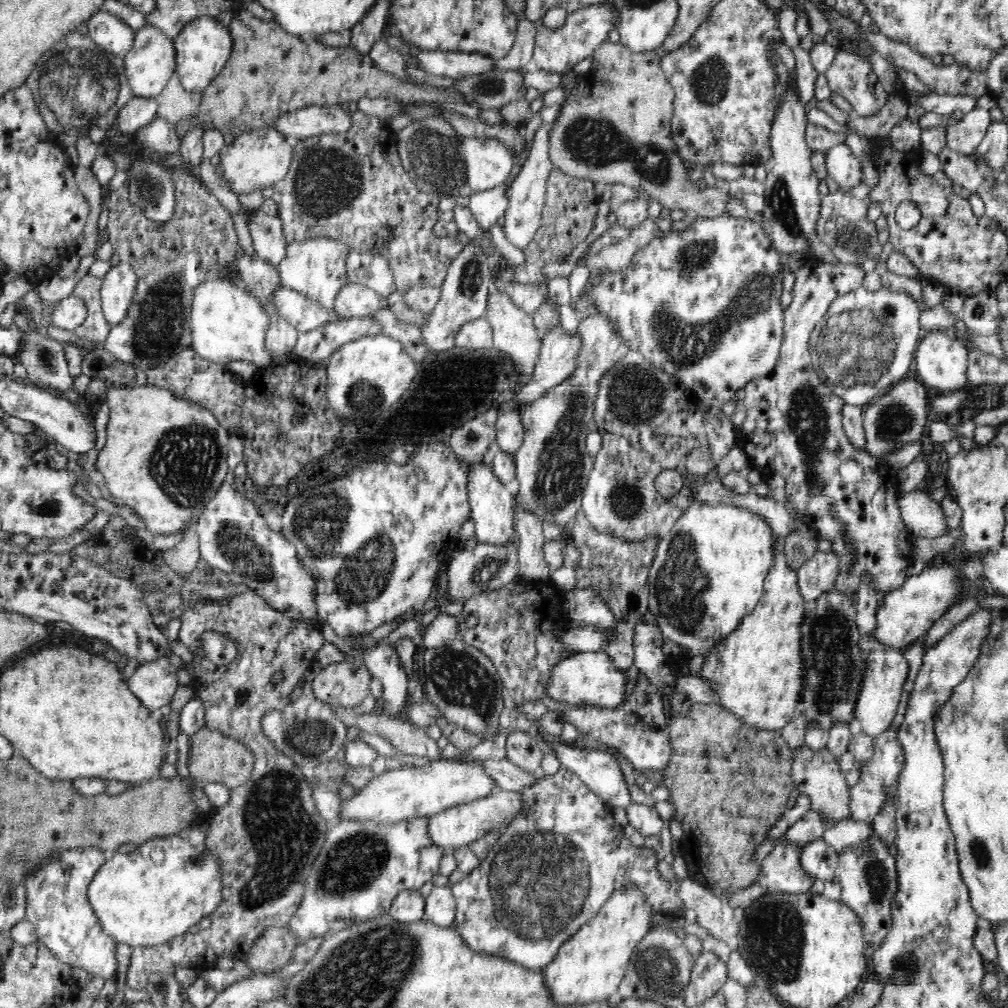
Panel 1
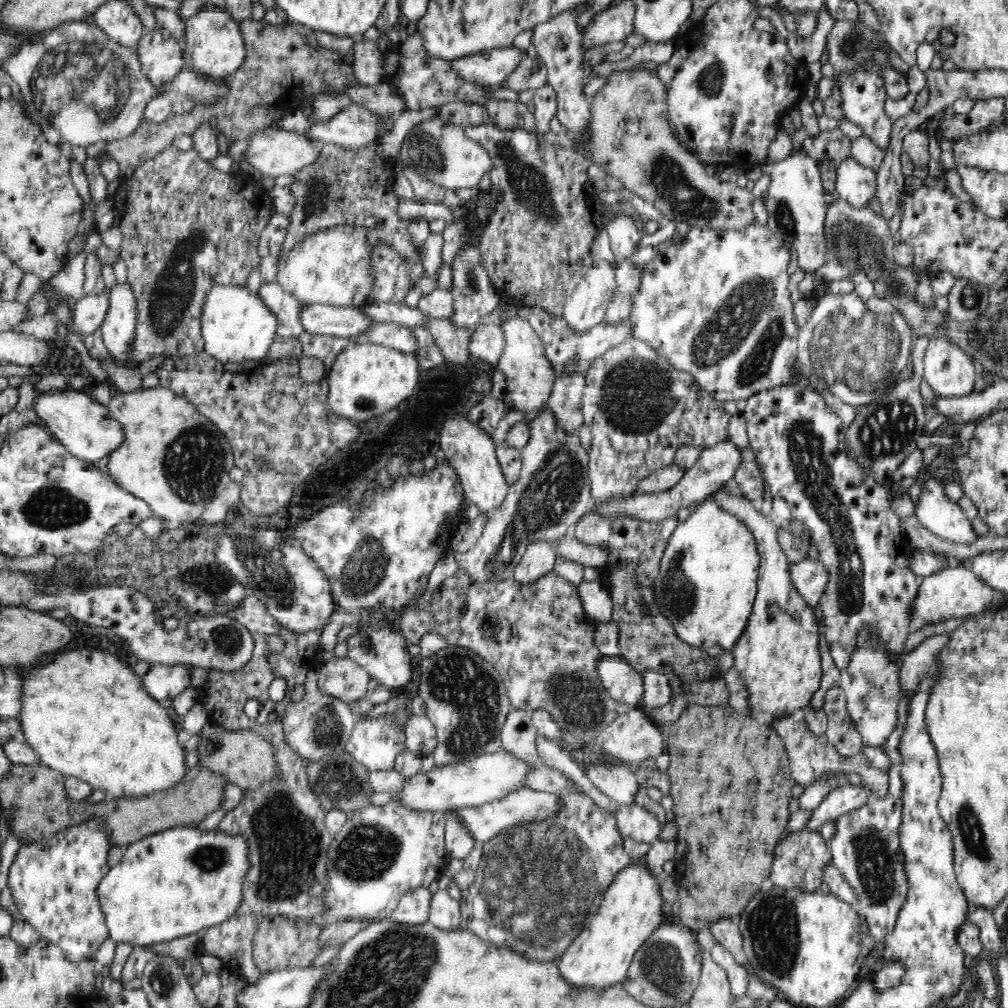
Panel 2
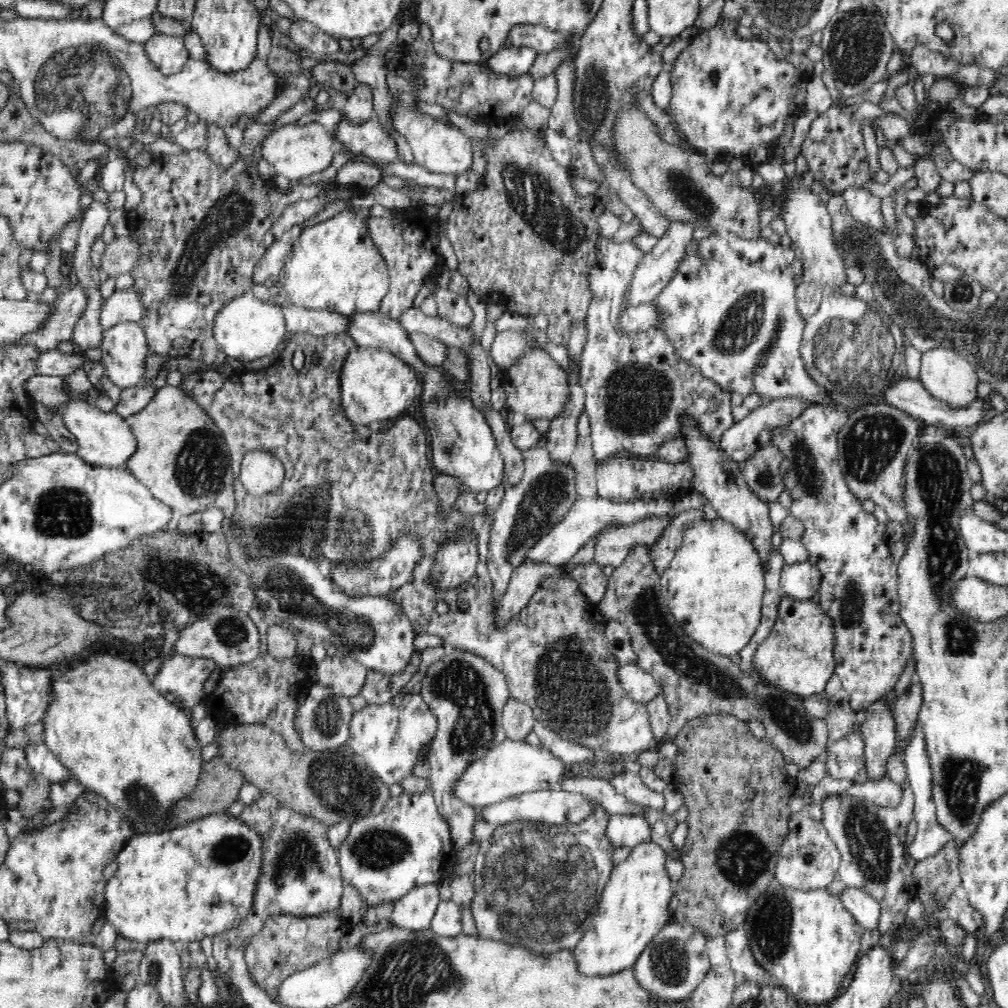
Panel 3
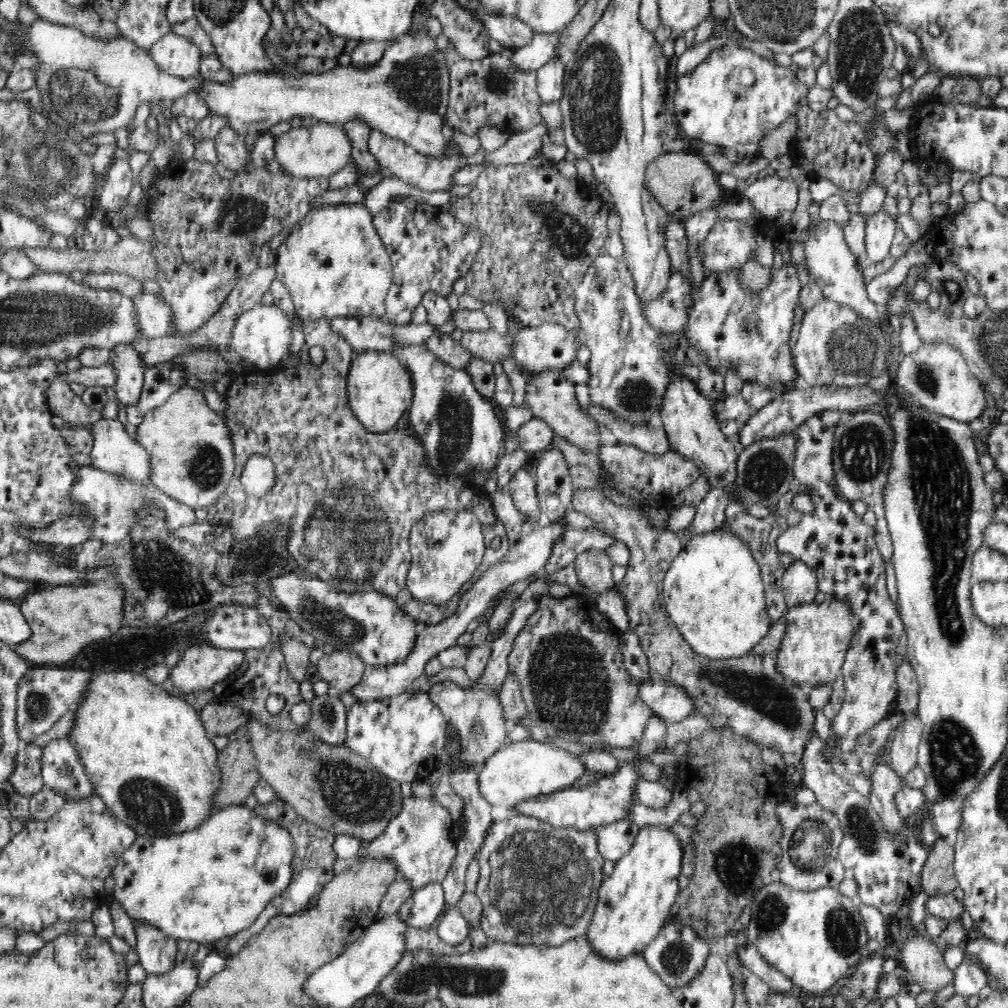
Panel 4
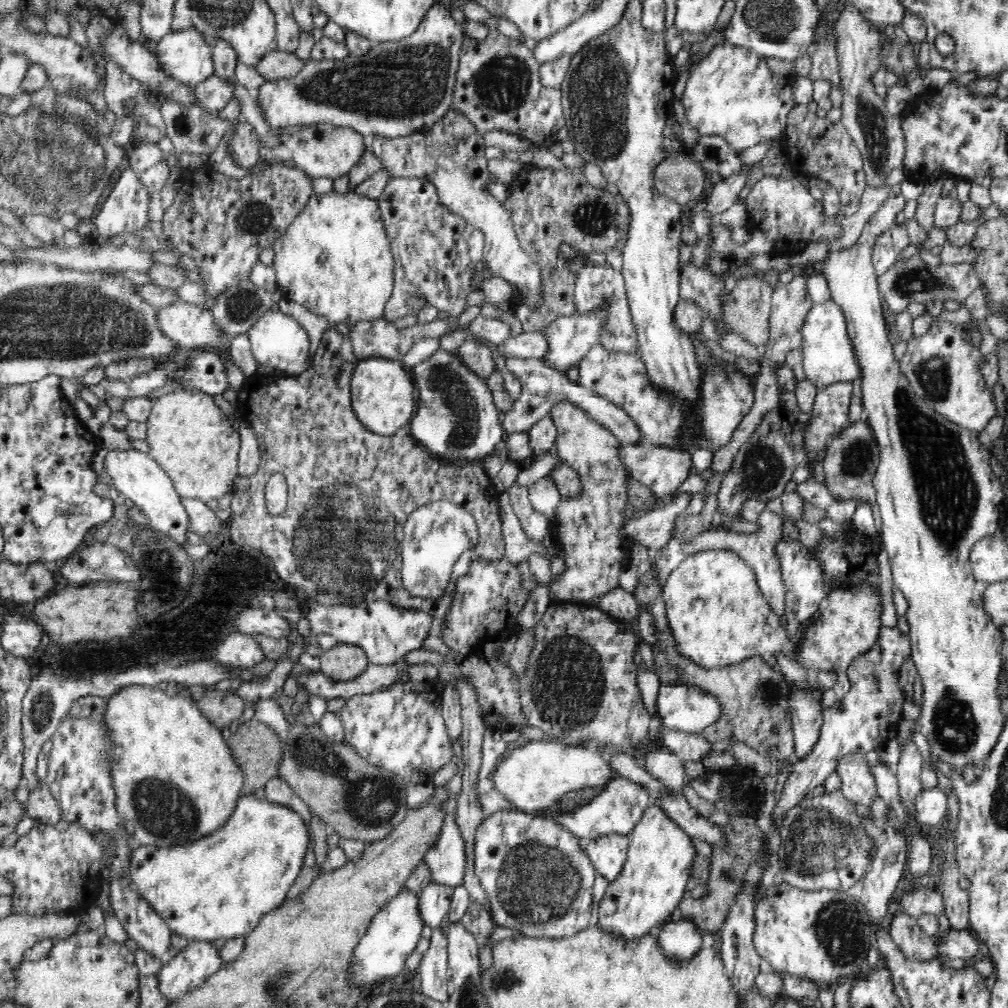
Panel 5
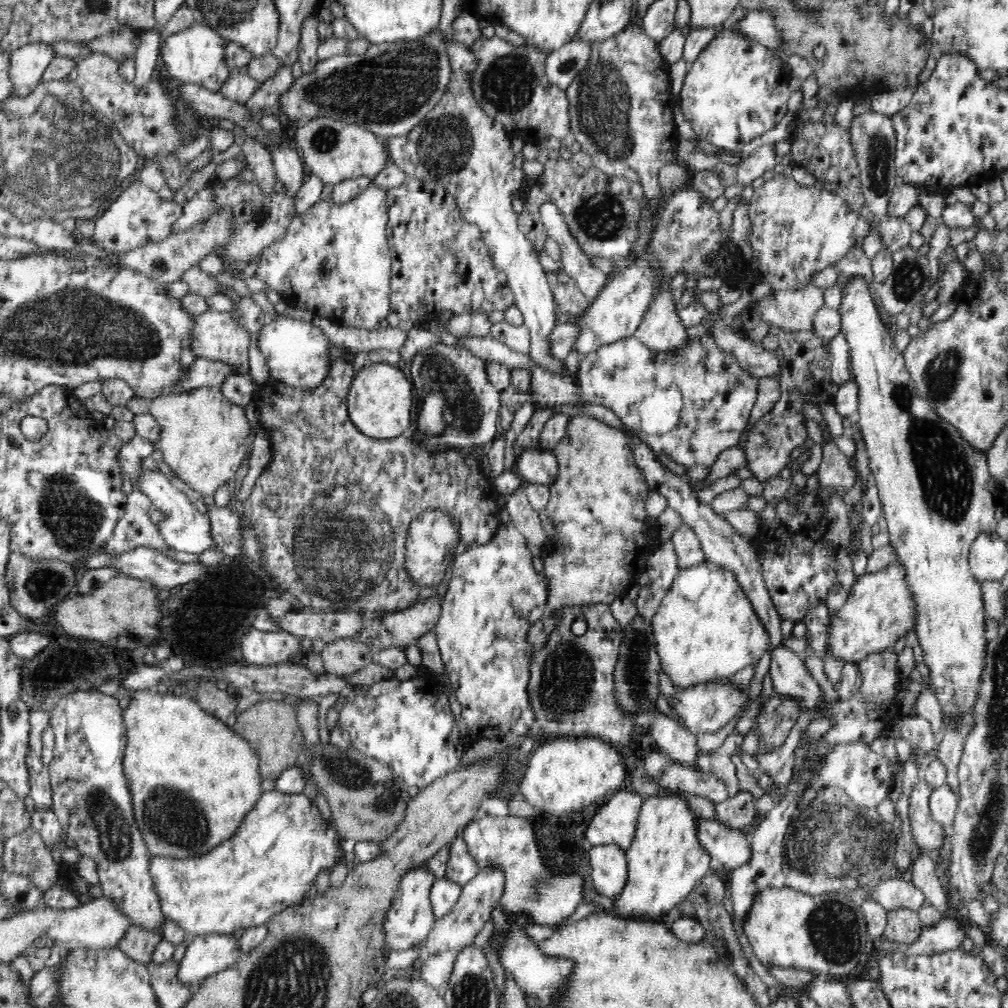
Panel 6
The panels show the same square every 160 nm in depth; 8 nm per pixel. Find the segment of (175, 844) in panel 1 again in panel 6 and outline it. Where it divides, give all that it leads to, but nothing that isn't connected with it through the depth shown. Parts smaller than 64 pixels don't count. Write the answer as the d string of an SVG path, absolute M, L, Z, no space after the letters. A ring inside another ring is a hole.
M276 790L262 792L250 812L237 825L236 832L214 845L208 852L193 857L150 855L148 872L154 883L161 911L178 924L186 935L232 934L262 926L277 912L306 897L320 872L328 870L336 859L344 859L339 850L340 834L322 821L316 804L304 794L280 794Z

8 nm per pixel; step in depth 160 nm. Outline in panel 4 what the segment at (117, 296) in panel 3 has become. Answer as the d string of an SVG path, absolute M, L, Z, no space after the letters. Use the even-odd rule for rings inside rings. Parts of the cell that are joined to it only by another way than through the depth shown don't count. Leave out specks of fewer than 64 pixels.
M136 294L130 298L134 305L136 329L141 336L148 339L164 337L170 334L172 313L168 305L154 298L152 294Z

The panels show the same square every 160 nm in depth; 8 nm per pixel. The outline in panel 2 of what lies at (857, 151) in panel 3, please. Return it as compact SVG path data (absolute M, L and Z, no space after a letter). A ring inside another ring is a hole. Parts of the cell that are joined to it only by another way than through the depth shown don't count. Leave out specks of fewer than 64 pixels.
M840 130L821 131L816 138L807 138L803 148L808 151L817 164L826 193L835 190L836 169L843 158L850 157L851 139L844 136Z

